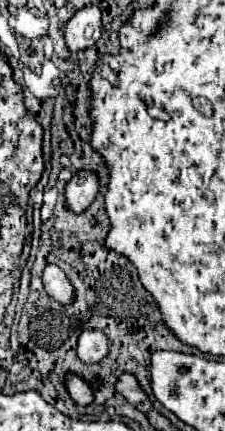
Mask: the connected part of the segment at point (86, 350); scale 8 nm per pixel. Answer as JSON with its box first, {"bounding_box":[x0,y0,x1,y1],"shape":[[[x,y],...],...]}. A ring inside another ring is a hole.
{"bounding_box":[77,329,109,363],"shape":[[[85,329],[77,341],[77,355],[83,363],[99,363],[109,353],[109,339],[103,331]]]}

